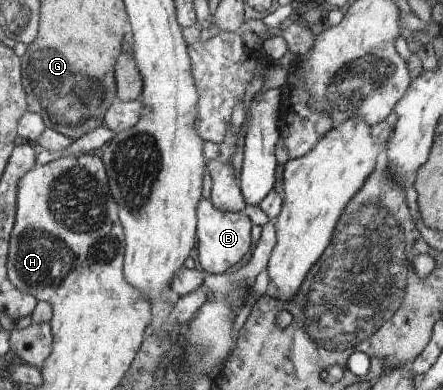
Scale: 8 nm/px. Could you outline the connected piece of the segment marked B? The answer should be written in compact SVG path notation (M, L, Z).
M210 198L203 199L197 207L198 260L208 274L223 274L235 266L251 250L253 221L245 213L221 212Z

